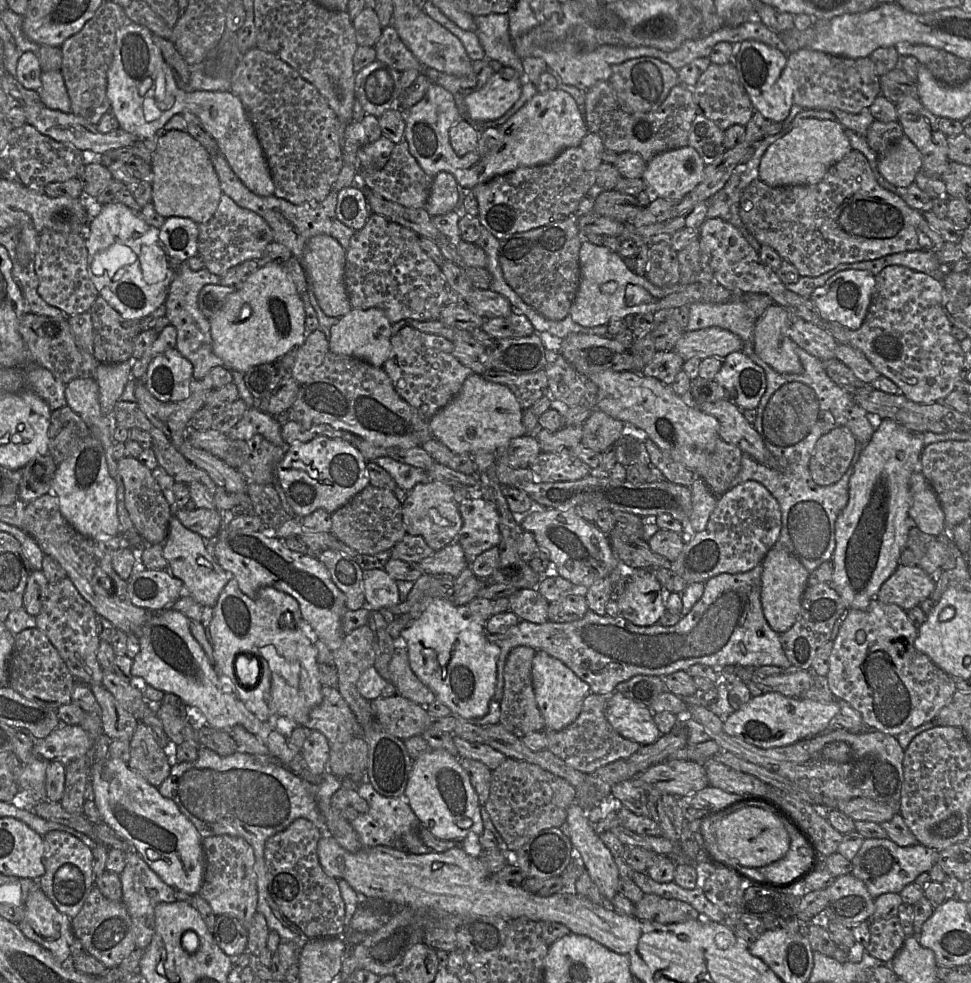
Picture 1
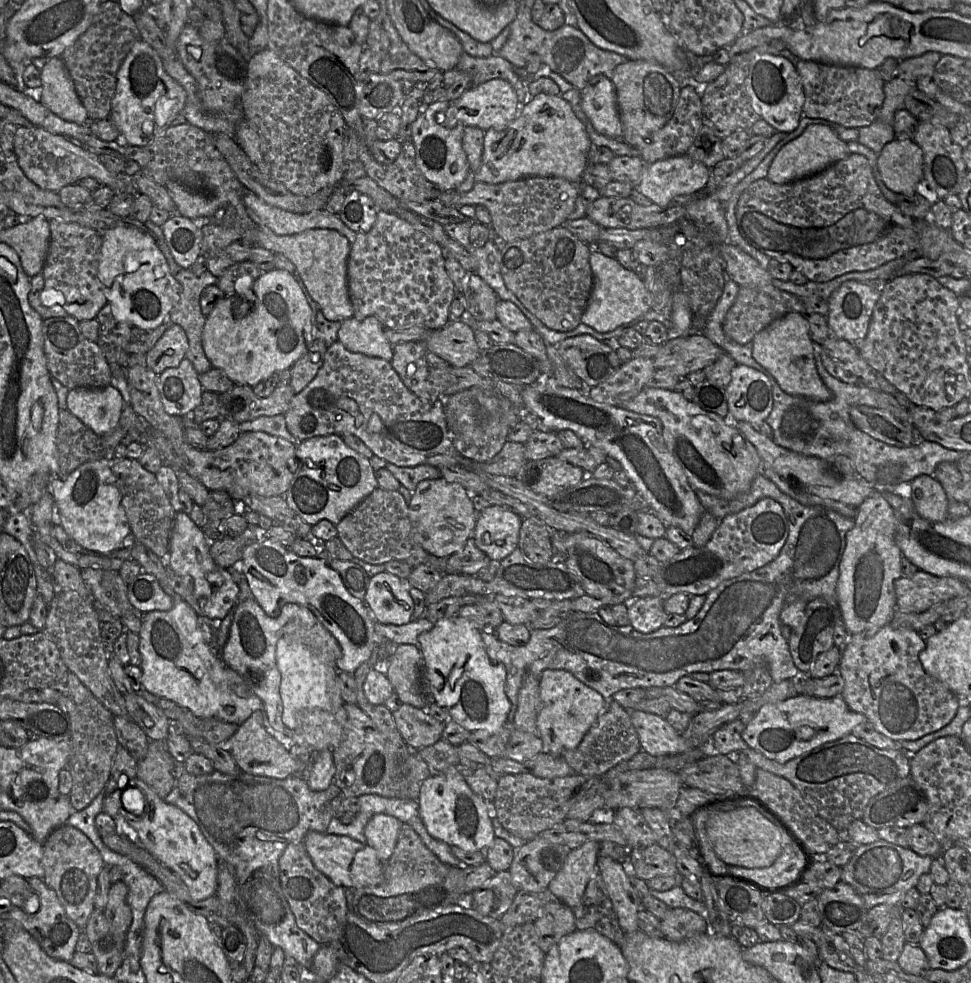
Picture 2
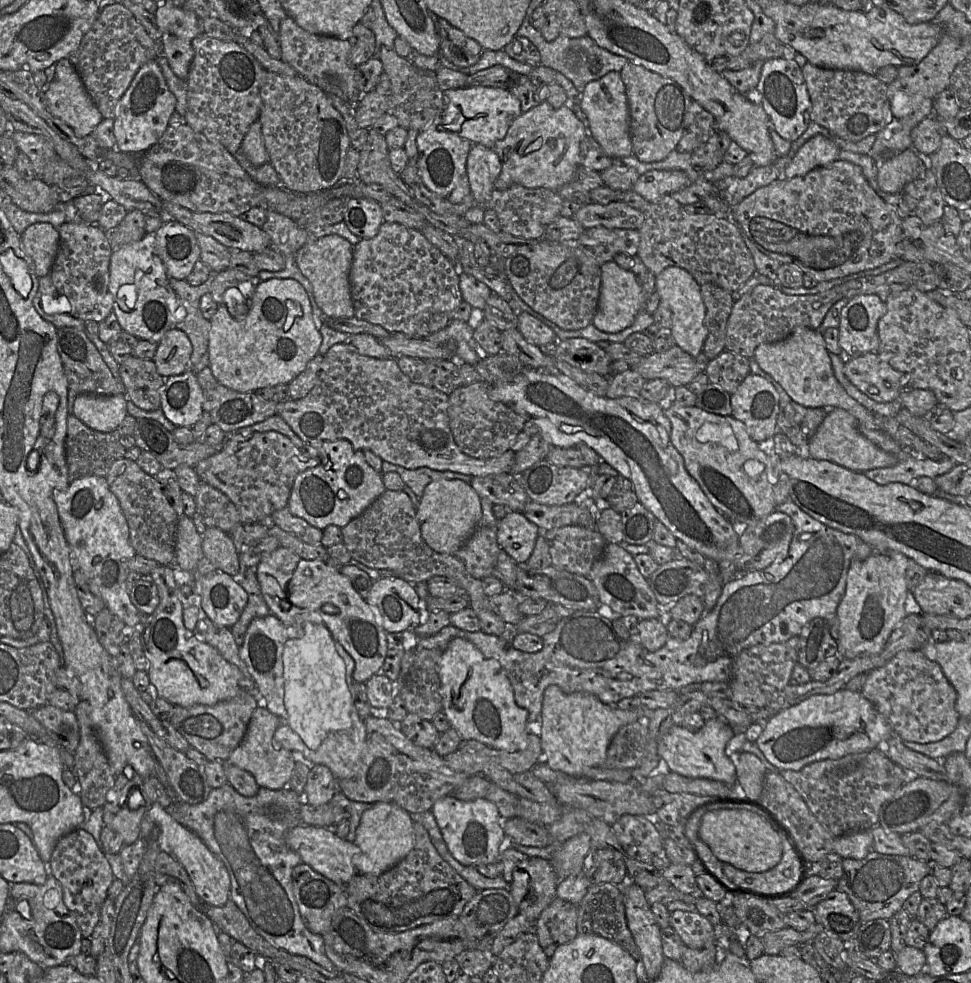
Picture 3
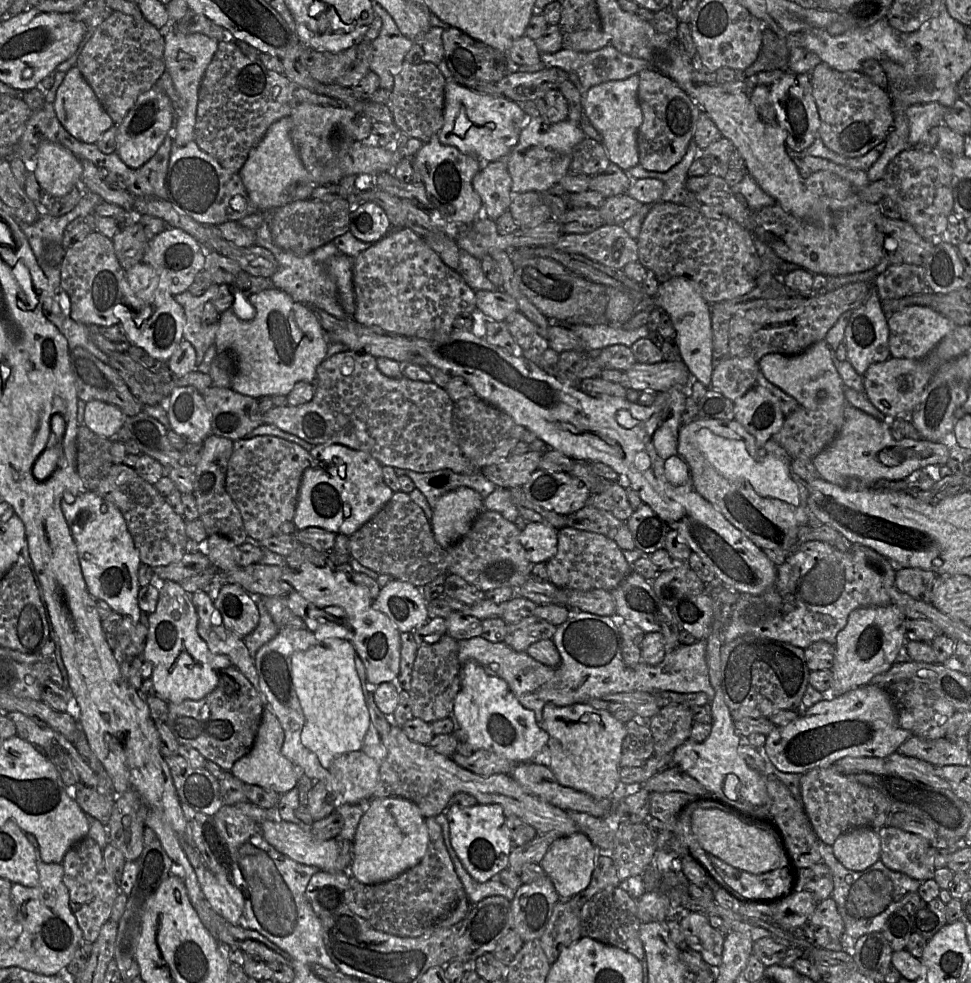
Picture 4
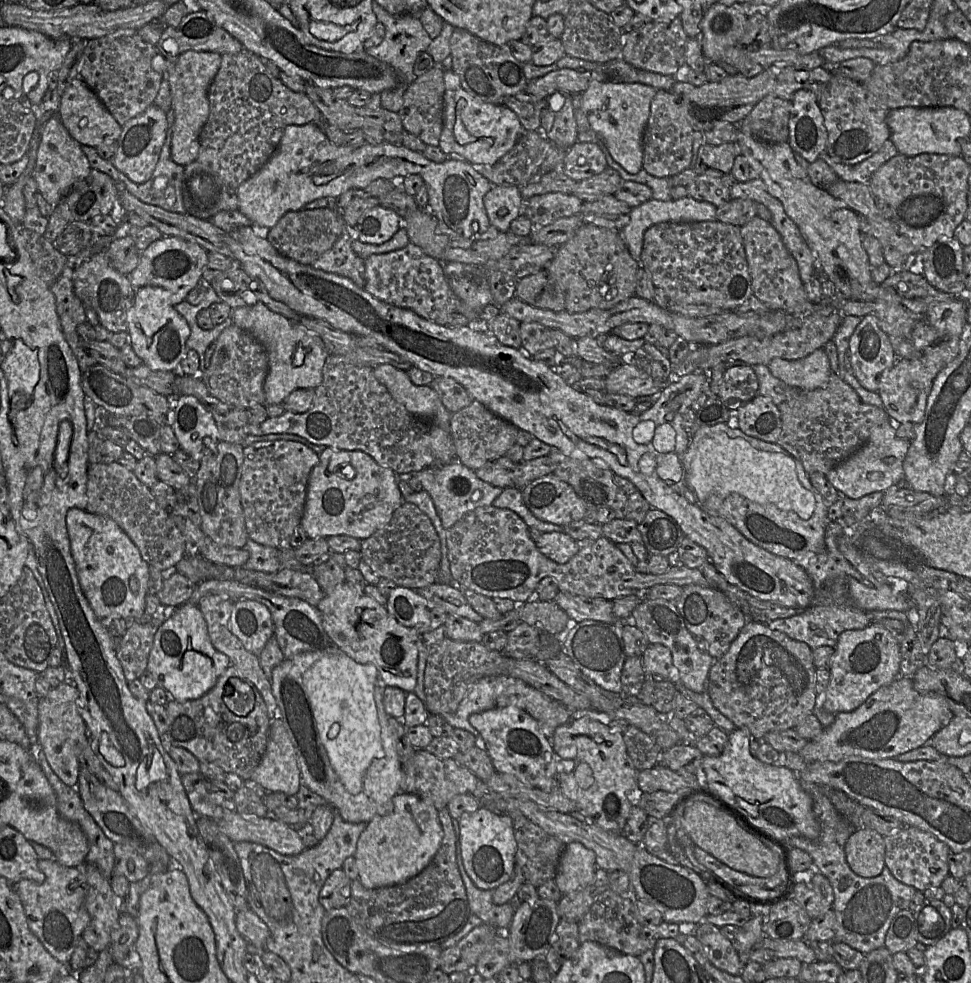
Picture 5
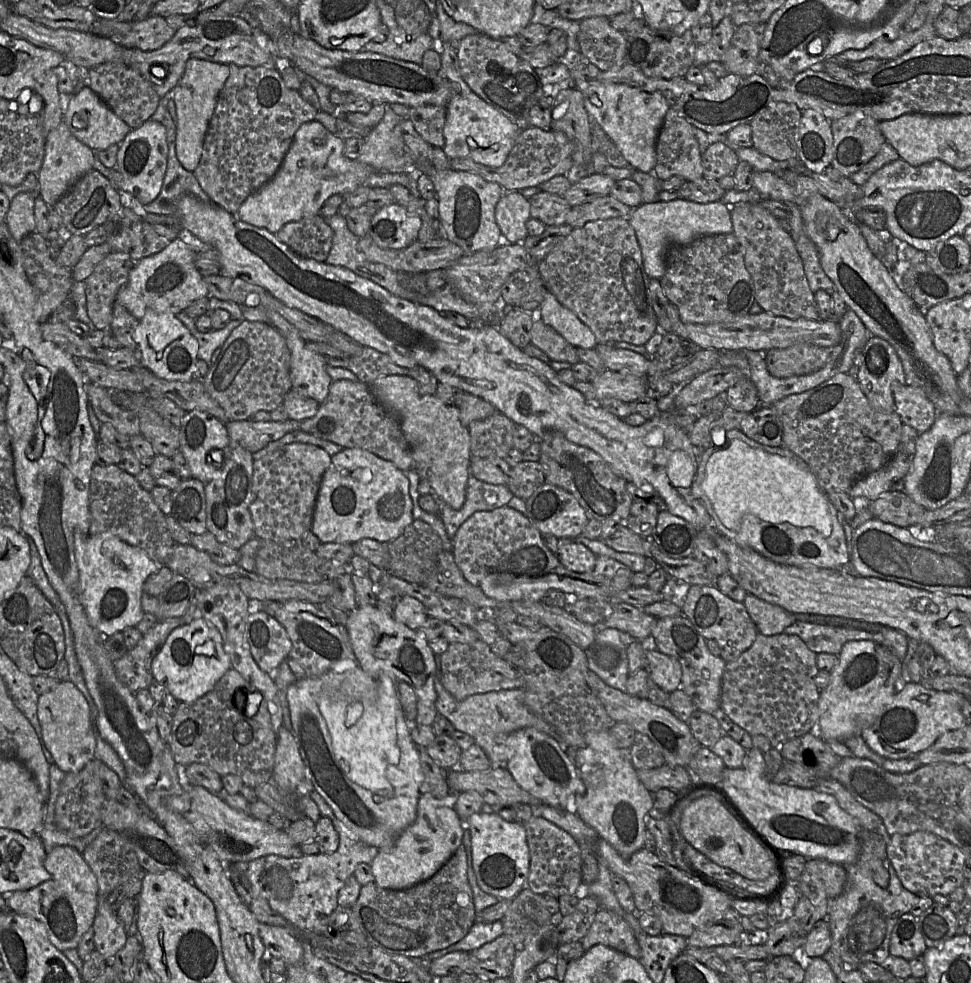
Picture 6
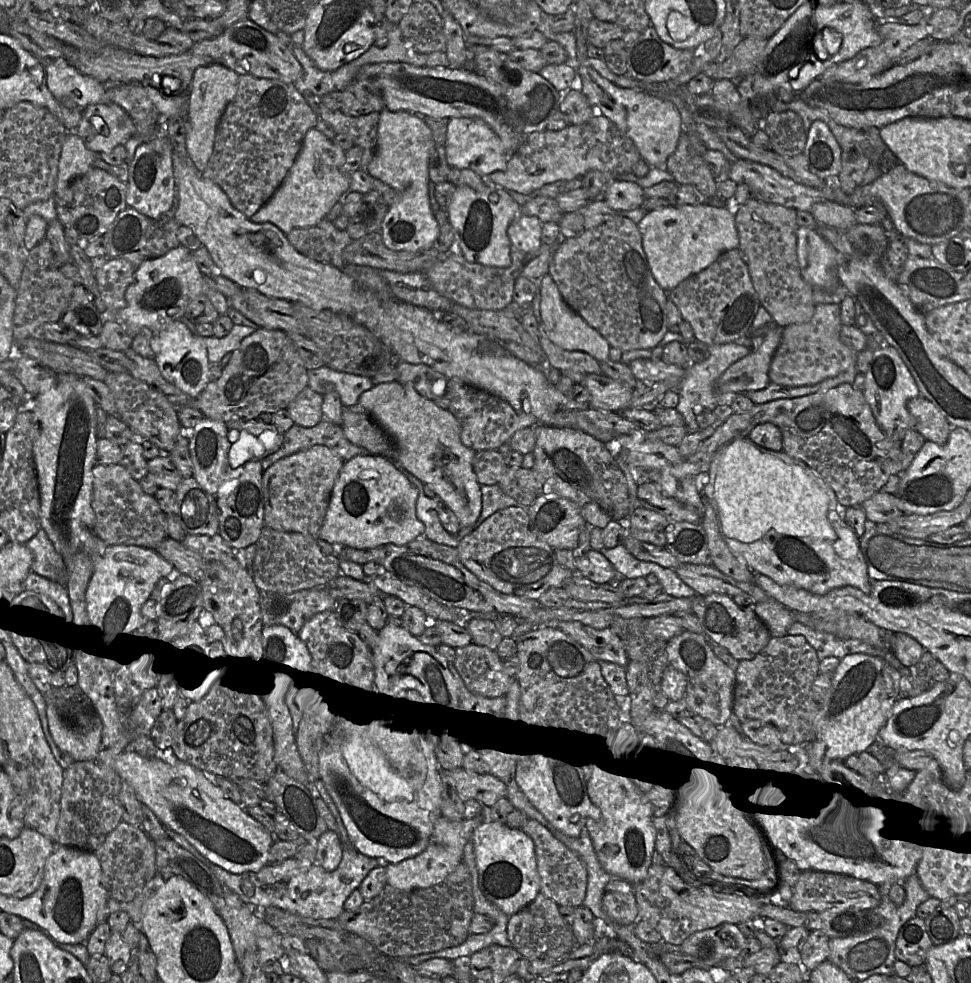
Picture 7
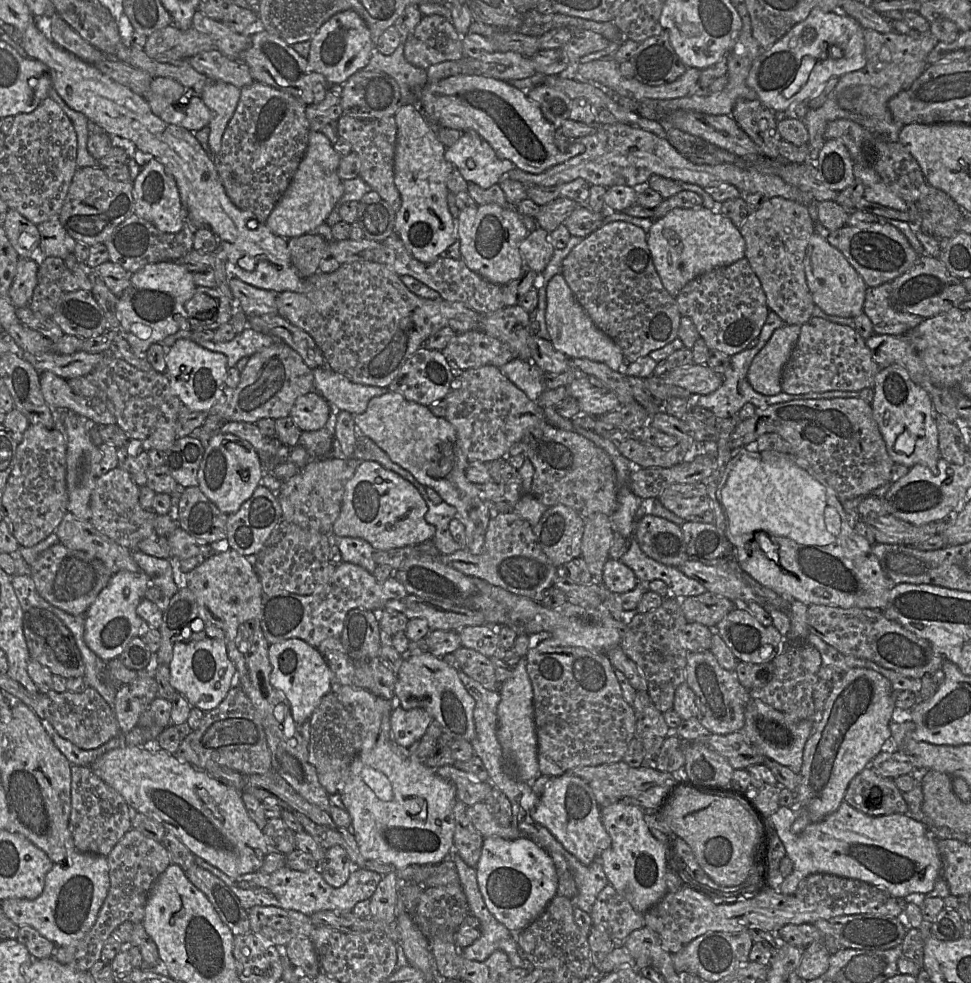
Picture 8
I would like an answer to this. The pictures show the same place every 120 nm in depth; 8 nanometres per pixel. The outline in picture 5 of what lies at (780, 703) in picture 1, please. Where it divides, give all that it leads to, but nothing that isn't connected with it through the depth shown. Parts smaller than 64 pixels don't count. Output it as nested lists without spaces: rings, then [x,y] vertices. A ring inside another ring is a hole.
[[[899,677],[873,693],[857,709],[836,714],[833,723],[824,728],[820,735],[808,740],[799,753],[780,752],[773,765],[786,767],[793,772],[801,772],[807,767],[808,763],[836,762],[847,756],[860,756],[877,760],[893,759],[898,755],[929,744],[932,737],[953,717],[954,715],[942,697],[933,694],[921,694],[914,689],[911,678]]]

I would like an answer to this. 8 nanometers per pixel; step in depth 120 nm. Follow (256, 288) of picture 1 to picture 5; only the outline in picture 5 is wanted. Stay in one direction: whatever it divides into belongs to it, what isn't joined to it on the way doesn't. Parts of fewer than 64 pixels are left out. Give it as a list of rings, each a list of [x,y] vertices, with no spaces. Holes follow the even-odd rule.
[[[262,302],[234,308],[230,318],[234,325],[251,334],[266,349],[269,363],[263,385],[266,405],[284,403],[294,390],[316,389],[322,383],[329,353],[324,344],[297,321],[271,311]]]

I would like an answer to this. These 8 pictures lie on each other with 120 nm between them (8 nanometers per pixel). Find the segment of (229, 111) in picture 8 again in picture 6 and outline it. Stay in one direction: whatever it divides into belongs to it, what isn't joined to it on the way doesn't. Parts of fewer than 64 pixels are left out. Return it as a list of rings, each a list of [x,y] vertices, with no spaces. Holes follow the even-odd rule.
[[[191,58],[187,60],[183,76],[172,90],[177,113],[176,155],[188,171],[195,171],[200,162],[205,136],[229,72],[226,64]]]

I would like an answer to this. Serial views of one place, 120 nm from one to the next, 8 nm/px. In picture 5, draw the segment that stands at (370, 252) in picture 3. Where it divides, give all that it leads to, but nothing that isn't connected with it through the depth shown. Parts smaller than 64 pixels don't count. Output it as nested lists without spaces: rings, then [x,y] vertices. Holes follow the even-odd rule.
[[[410,242],[403,249],[373,254],[365,259],[364,289],[387,304],[410,309],[439,325],[449,325],[453,313],[461,313],[470,321],[480,318],[485,322],[501,313],[500,306],[493,303],[485,306],[480,312],[467,307],[454,294],[443,268],[442,262],[427,255],[421,248]]]

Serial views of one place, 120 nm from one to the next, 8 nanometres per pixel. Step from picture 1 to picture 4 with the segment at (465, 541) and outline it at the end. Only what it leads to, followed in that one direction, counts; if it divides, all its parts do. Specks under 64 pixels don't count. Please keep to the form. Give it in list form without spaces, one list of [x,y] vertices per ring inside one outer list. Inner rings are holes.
[[[528,522],[519,539],[532,565],[547,563],[557,553],[558,530],[539,523]]]

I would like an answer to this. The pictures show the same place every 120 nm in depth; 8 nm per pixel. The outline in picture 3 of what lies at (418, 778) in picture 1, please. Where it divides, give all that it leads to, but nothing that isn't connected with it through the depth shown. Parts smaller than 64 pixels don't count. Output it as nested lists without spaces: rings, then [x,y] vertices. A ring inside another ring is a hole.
[[[452,795],[438,799],[430,810],[441,830],[451,854],[462,864],[475,867],[499,860],[506,848],[513,846],[505,834],[503,821],[497,806],[486,798],[459,800]]]

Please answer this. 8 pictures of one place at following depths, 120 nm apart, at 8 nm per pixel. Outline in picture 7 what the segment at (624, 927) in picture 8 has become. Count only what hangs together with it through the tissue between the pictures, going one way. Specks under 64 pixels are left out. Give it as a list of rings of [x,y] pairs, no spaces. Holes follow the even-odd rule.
[[[611,877],[602,896],[602,907],[607,916],[620,925],[634,925],[639,919],[639,909],[633,885]]]

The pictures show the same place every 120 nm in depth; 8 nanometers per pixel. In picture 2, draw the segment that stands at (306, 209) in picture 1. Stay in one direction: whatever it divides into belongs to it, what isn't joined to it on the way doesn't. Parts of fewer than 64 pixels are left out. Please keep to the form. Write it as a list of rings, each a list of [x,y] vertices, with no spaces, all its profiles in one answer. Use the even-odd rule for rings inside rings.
[[[244,191],[242,202],[260,219],[259,226],[268,227],[276,235],[295,235],[310,229],[328,228],[345,236],[351,245],[355,242],[357,233],[338,214],[330,213],[326,209],[297,214],[269,205],[250,191]]]

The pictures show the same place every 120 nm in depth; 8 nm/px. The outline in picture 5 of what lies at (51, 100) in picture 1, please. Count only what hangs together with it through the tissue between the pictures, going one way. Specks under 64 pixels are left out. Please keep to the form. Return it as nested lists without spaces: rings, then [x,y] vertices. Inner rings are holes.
[[[80,76],[75,78],[63,92],[58,115],[71,137],[81,145],[96,148],[103,142],[117,142],[121,135],[122,126]]]

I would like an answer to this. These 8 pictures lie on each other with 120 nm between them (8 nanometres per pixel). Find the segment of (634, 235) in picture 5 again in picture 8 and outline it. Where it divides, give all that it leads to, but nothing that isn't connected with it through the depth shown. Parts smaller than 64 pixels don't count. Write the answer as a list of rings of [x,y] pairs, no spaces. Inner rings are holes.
[[[706,207],[676,208],[652,222],[647,244],[655,268],[668,293],[677,297],[685,285],[699,275],[729,266],[746,257],[746,242],[727,216]]]

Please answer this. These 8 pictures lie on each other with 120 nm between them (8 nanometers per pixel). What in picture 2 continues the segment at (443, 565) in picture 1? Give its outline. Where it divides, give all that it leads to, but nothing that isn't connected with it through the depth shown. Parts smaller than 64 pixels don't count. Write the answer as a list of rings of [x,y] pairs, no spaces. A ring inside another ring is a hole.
[[[469,539],[464,547],[445,559],[447,573],[463,573],[470,576],[487,567],[491,559],[482,552],[473,539]]]

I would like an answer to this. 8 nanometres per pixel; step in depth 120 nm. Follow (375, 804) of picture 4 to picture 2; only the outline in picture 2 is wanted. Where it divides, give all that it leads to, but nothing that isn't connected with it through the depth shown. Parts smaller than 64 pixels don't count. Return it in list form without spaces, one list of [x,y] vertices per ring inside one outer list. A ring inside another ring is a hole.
[[[378,813],[371,817],[365,826],[366,843],[371,846],[382,863],[392,856],[402,822],[397,818]]]

